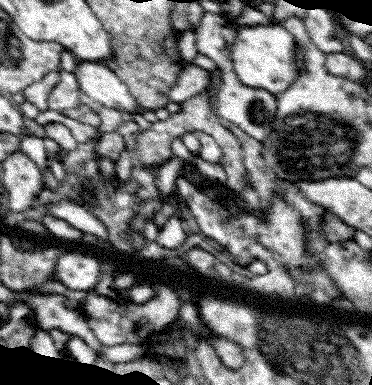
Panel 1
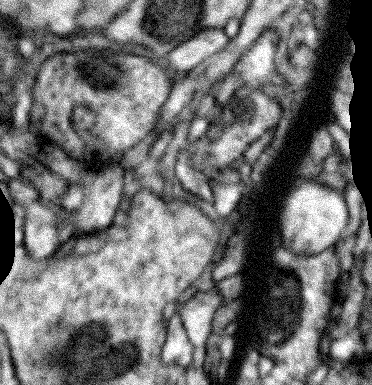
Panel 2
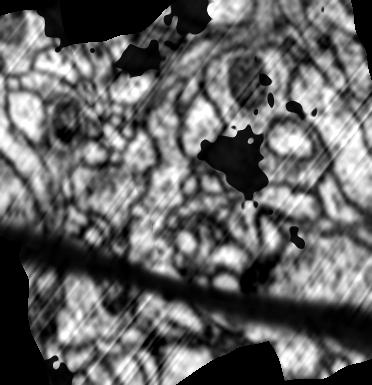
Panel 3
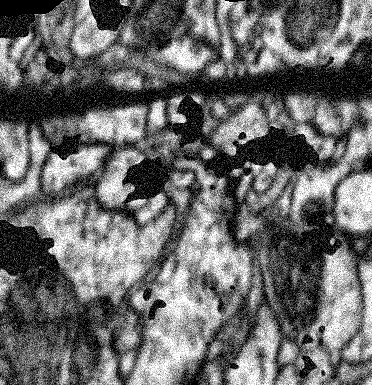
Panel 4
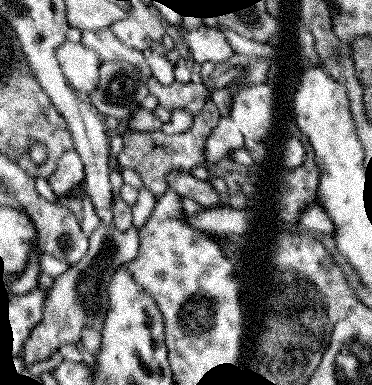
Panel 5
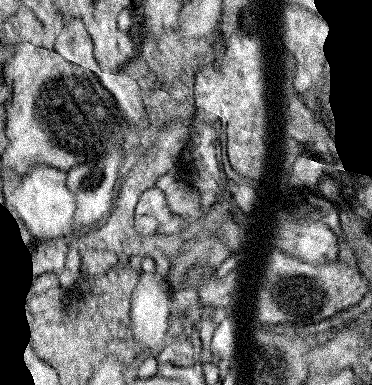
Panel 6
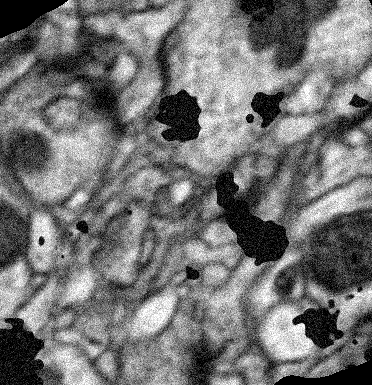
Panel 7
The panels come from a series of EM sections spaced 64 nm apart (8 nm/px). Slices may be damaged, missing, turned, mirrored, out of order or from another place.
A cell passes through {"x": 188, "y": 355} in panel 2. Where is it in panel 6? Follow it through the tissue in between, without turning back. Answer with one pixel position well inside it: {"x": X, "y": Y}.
{"x": 198, "y": 18}

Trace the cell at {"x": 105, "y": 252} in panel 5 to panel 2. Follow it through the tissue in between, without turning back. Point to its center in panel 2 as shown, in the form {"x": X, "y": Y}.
{"x": 285, "y": 303}

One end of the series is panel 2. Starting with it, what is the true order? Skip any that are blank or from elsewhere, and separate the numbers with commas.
2, 7, 6, 1, 4, 3, 5

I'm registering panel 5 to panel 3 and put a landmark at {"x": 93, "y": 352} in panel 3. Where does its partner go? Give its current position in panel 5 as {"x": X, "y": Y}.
{"x": 57, "y": 359}

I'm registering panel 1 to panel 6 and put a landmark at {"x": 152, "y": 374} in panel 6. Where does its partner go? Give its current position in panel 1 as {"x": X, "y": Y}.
{"x": 60, "y": 62}

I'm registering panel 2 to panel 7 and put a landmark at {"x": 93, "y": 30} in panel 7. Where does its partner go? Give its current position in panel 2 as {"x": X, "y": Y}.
{"x": 26, "y": 184}

